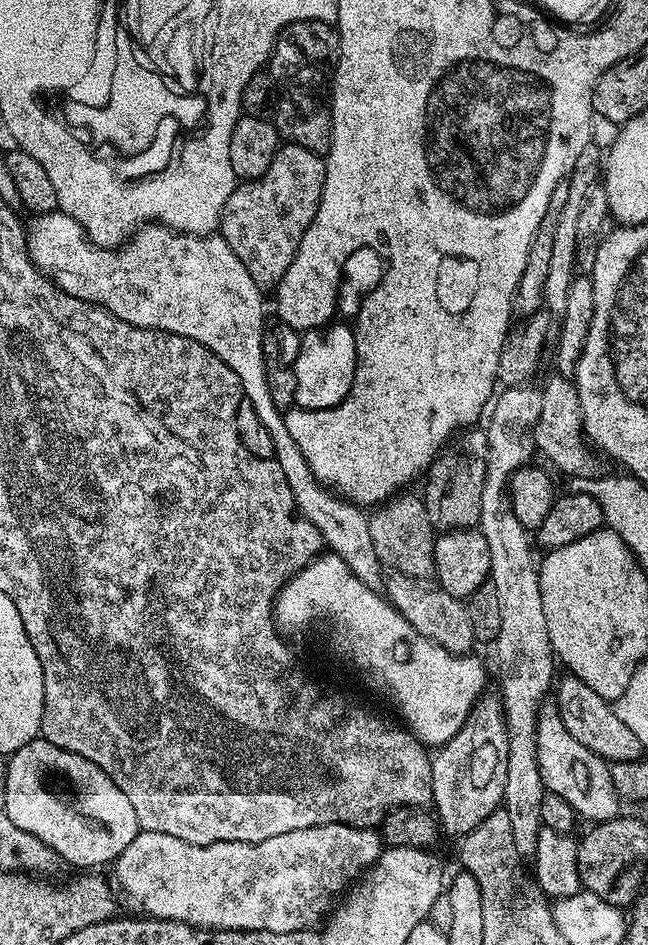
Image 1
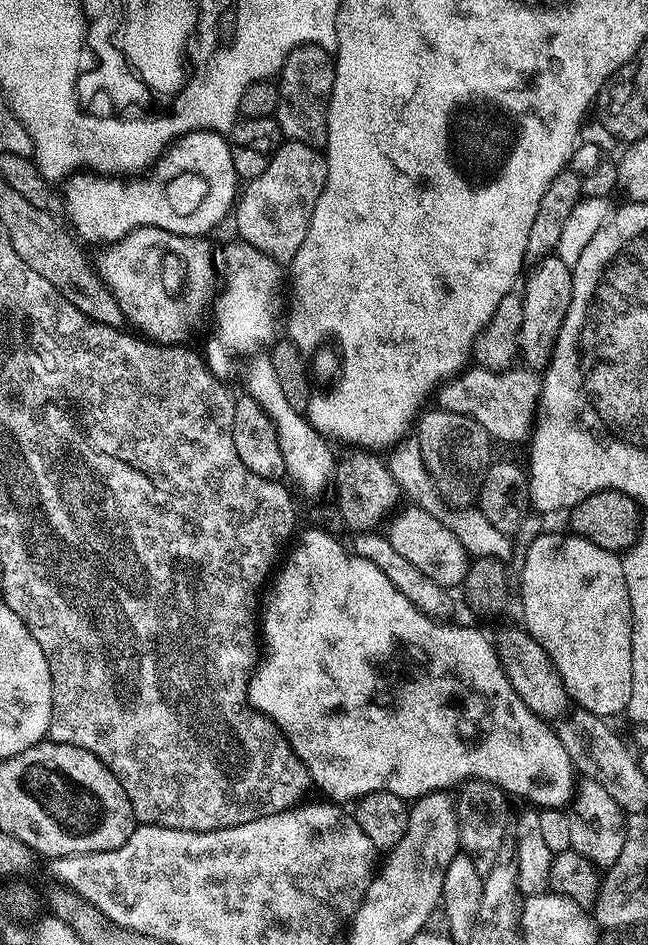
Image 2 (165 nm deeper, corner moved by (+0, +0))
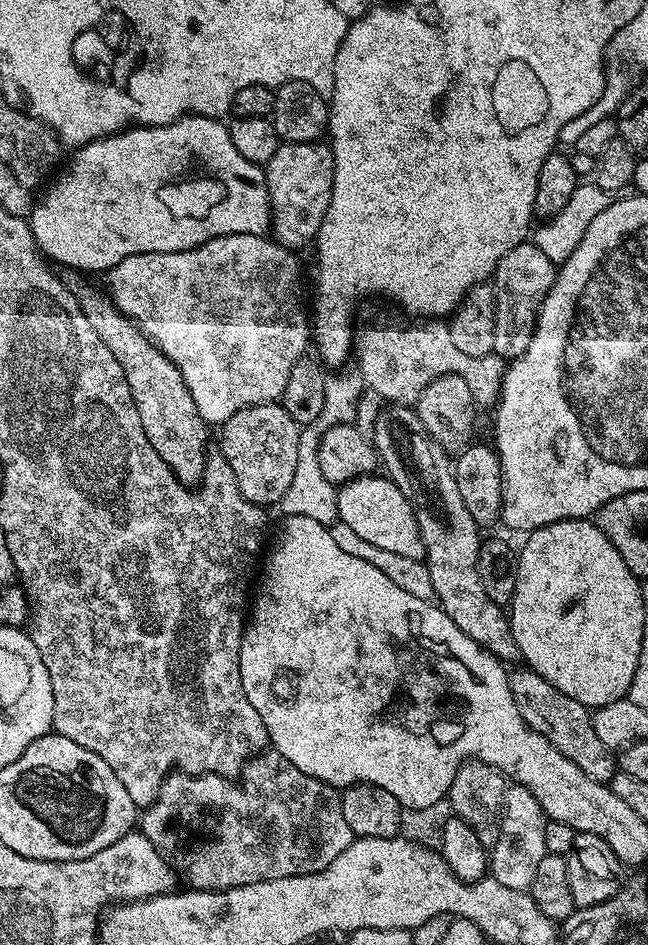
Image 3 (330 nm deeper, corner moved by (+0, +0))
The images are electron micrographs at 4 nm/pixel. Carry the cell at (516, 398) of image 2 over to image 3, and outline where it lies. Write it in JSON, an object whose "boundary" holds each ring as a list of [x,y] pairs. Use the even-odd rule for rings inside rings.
{"boundary":[[[430,318],[412,322],[412,325],[384,324],[372,326],[357,333],[354,342],[354,356],[358,358],[357,369],[363,376],[365,387],[384,398],[387,403],[414,406],[426,386],[446,374],[458,374],[465,379],[466,386],[474,396],[477,405],[493,407],[499,400],[501,383],[507,368],[507,361],[496,353],[472,358],[465,354],[451,340],[449,323]]]}

